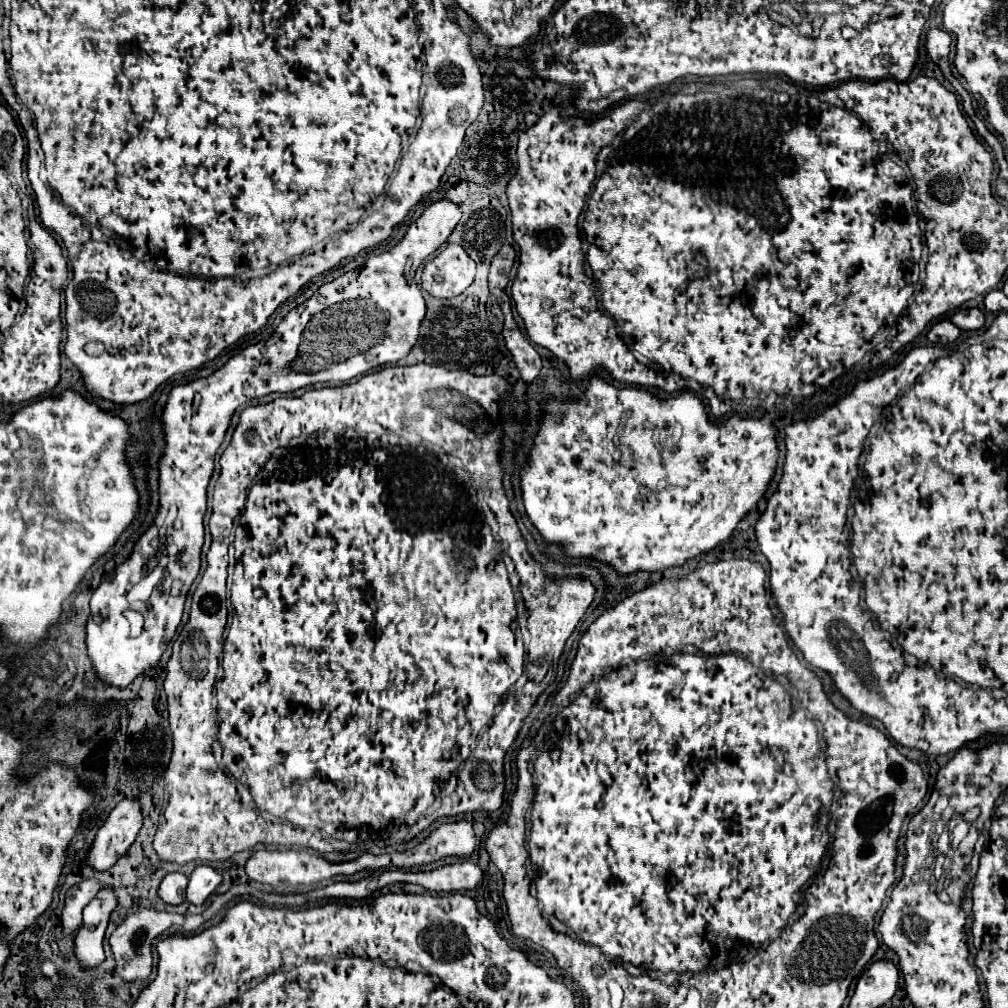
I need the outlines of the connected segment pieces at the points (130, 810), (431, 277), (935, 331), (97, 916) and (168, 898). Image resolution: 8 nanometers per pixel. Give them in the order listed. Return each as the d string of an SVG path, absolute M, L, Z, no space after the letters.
M135 798L121 800L109 814L103 828L97 832L97 838L89 850L87 864L95 870L109 870L119 856L135 842L143 826L141 804Z
M447 244L423 270L423 290L435 298L453 298L473 282L473 260L459 244Z
M939 320L927 332L927 338L933 344L949 344L949 342L955 342L957 336L959 336L959 328L955 324L951 324L949 320Z
M105 886L83 910L83 928L75 938L75 954L85 968L93 968L105 960L103 934L109 922L109 914L115 910L117 898L111 886Z
M171 872L161 880L159 896L167 904L181 904L185 902L185 888L187 888L187 876L181 872Z

